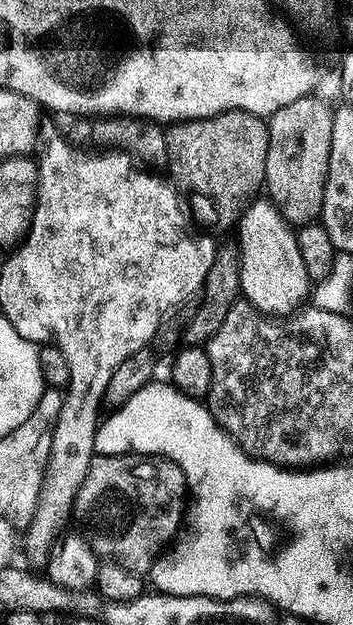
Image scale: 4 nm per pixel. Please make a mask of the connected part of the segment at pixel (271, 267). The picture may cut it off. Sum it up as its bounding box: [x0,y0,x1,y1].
[237,196,312,316]

